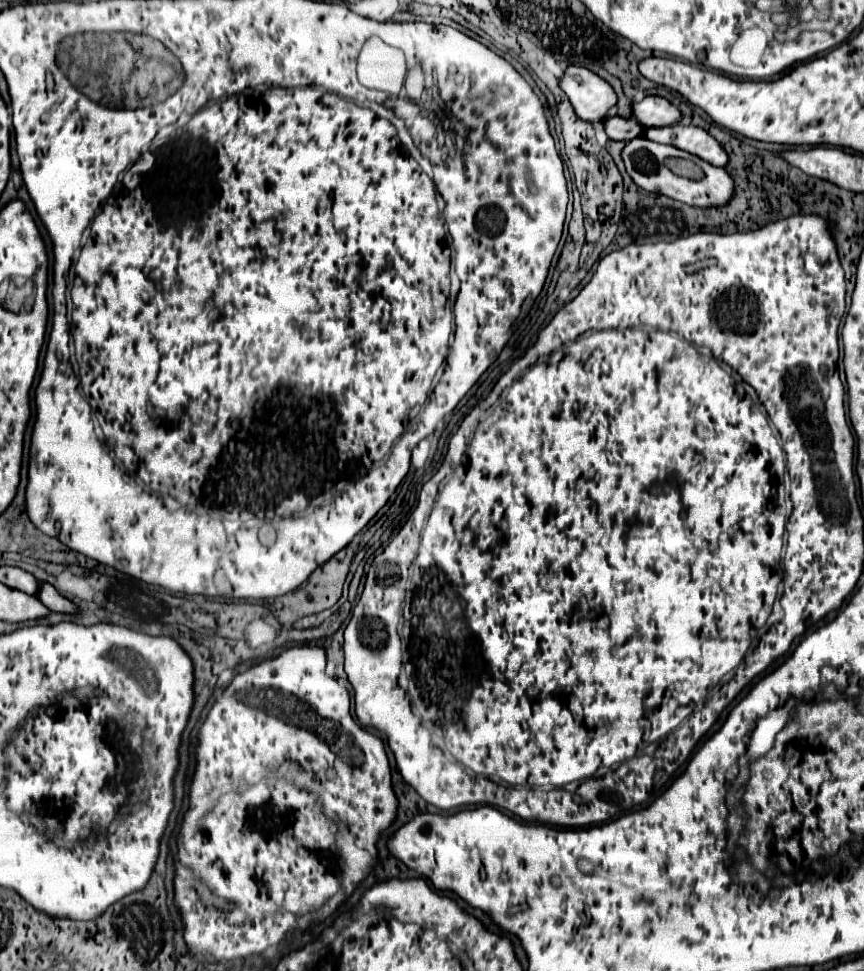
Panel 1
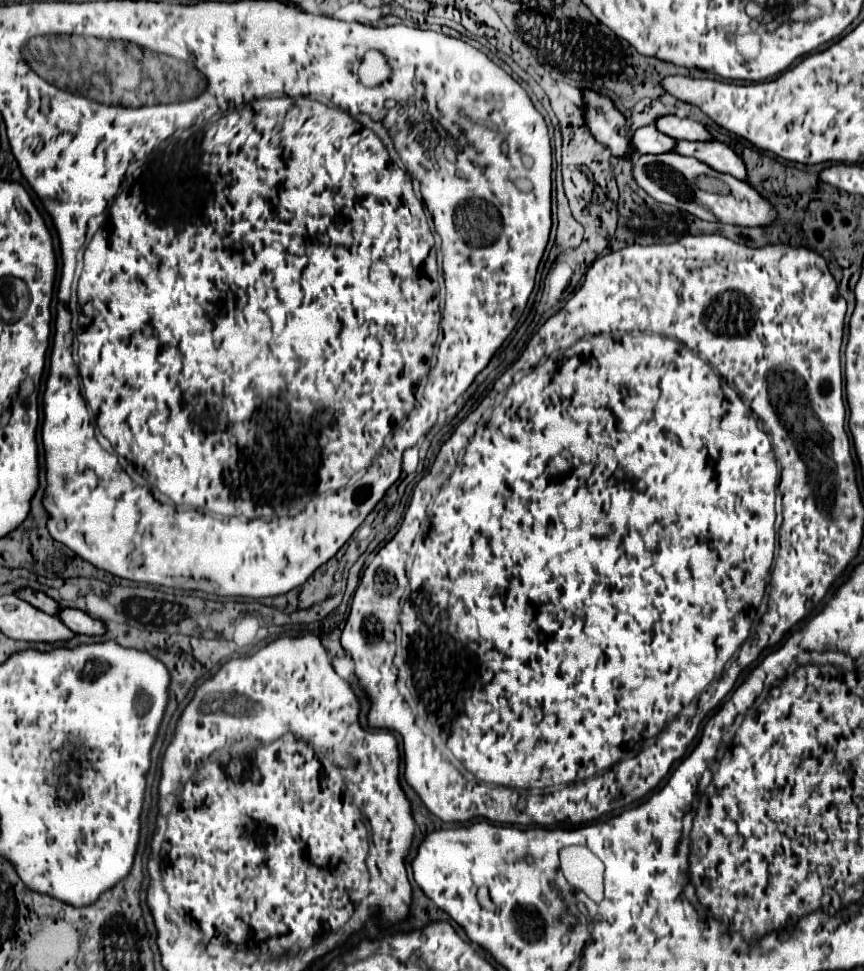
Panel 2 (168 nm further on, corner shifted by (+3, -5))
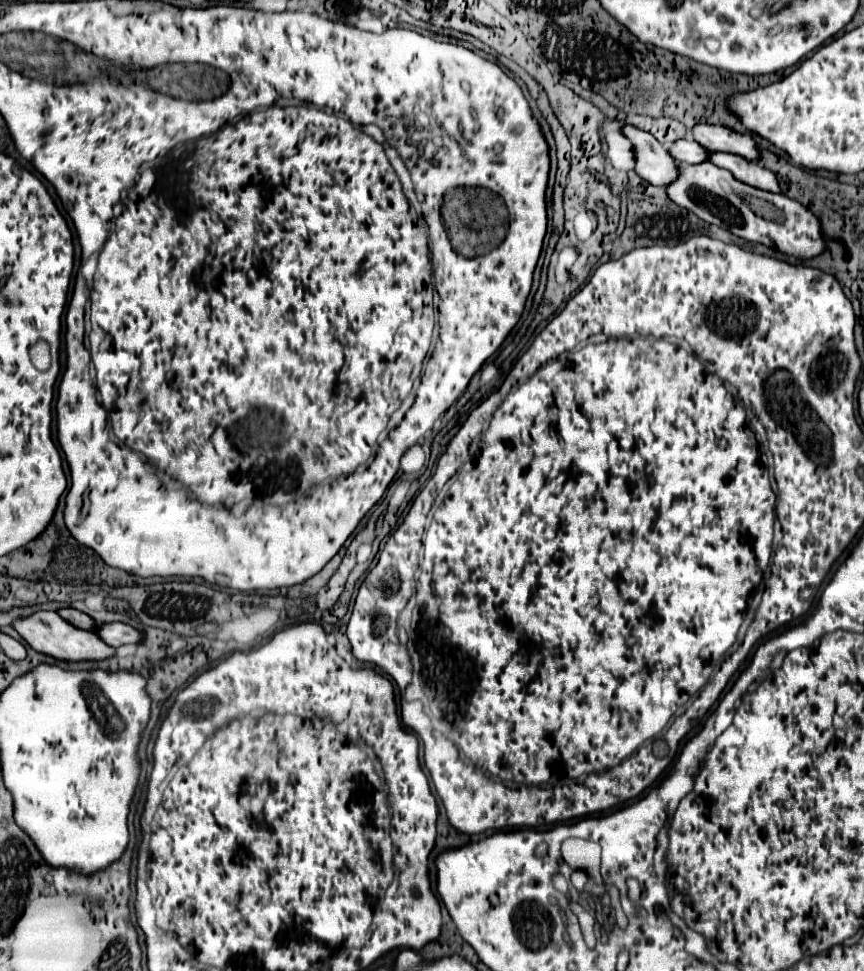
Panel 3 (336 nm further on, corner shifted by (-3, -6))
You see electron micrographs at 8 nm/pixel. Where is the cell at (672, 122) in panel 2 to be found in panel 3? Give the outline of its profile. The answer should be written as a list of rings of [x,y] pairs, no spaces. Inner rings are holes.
[[[694,125],[692,137],[708,151],[726,151],[744,159],[758,159],[758,147],[750,135],[740,135],[722,125]]]

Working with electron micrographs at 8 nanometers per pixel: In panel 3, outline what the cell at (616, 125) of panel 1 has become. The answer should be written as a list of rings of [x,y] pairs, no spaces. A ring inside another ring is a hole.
[[[688,139],[674,141],[674,145],[670,147],[670,155],[674,155],[678,163],[690,163],[690,165],[702,163],[708,159],[708,151],[700,147],[696,141],[688,141]]]

